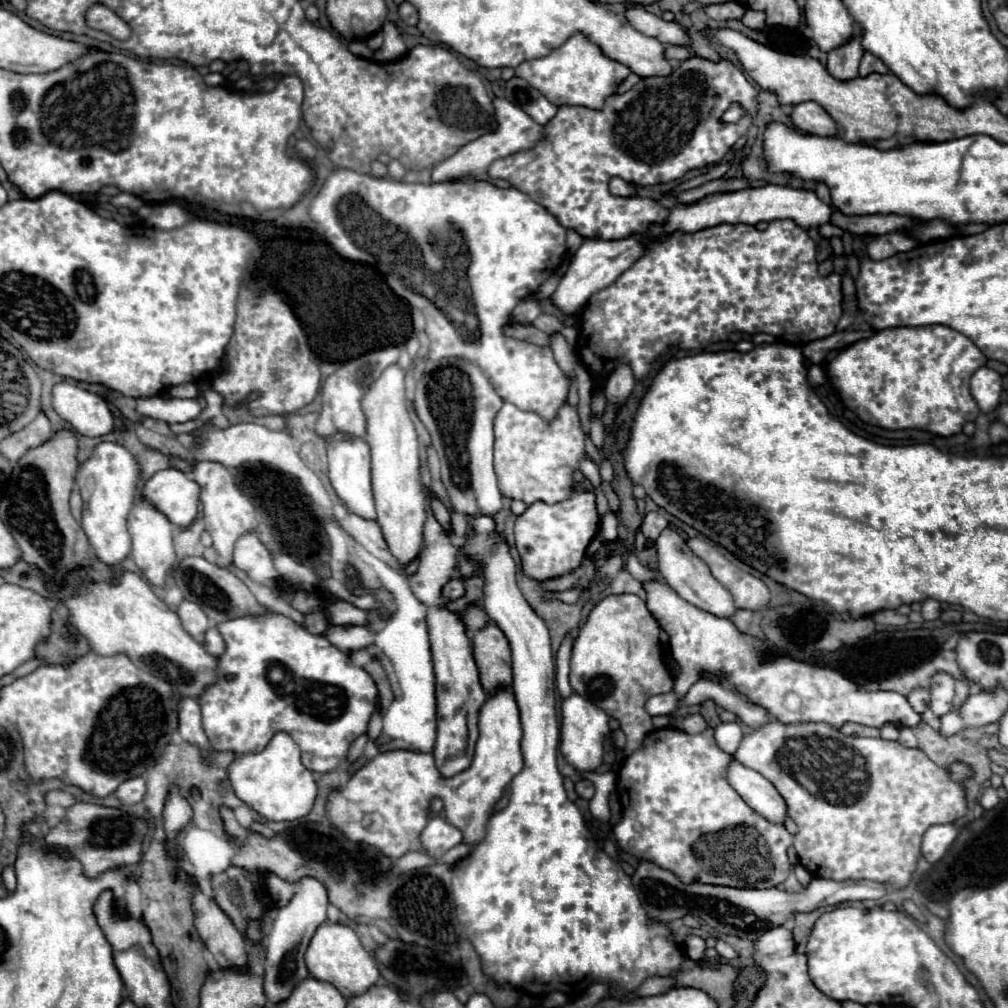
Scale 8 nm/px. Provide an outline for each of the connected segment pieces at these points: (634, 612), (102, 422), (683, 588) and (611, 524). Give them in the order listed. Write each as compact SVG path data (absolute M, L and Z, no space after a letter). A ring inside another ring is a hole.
M608 595L590 611L572 647L570 685L578 695L620 721L628 739L626 755L636 751L652 731L652 719L644 711L646 699L672 691L672 677L662 661L658 635L660 627L644 599L638 595Z
M58 383L52 391L52 405L80 435L102 437L114 429L114 415L108 403L78 385Z
M664 529L660 533L660 537L656 539L656 547L658 547L658 571L660 575L666 579L666 583L682 597L686 599L688 603L712 613L712 615L718 615L718 617L732 617L736 607L734 607L734 601L732 601L732 595L728 593L726 587L722 587L710 573L708 565L696 557L690 547L686 545L686 541L672 529Z
M608 509L604 519L602 519L602 529L600 529L600 537L608 539L608 541L616 541L618 539L618 521L614 517L614 513Z

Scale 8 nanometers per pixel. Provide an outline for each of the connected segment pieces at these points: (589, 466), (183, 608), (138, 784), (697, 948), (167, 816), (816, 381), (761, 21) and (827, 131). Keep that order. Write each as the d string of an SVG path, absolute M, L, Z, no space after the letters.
M586 455L584 459L582 459L582 463L580 463L580 471L592 481L592 485L594 487L600 487L600 473L598 473L598 465Z
M184 601L178 607L178 617L182 621L182 627L186 627L186 633L192 635L196 641L204 639L204 633L208 629L208 617L206 613L192 601Z
M136 777L136 779L128 779L124 781L118 789L116 789L116 799L122 805L134 805L142 801L142 795L146 793L146 781L144 777Z
M688 935L686 939L684 939L684 951L686 951L686 955L690 957L690 959L702 959L704 957L704 939L702 937L696 937L696 935Z
M172 789L168 795L168 803L164 809L164 827L168 835L168 843L174 843L176 833L192 819L192 809L186 799L180 797L178 789Z
M812 365L810 371L808 371L808 381L812 387L818 387L823 385L827 381L827 375L822 365Z
M748 9L740 21L750 29L764 29L766 27L766 15L762 15L762 11L754 11L754 9Z
M814 101L796 105L790 119L796 129L800 129L802 133L808 133L808 135L832 137L836 133L836 125L834 125L832 117Z

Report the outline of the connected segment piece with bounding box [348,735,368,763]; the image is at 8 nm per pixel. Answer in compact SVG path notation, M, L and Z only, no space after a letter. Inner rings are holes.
M360 735L360 737L350 745L350 749L348 749L348 761L350 761L350 763L354 763L354 761L364 753L366 741L368 741L368 735Z

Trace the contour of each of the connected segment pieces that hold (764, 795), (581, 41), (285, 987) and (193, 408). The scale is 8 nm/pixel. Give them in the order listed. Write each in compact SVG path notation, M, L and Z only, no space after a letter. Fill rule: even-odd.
M732 761L726 769L726 779L754 811L758 811L774 823L784 823L786 803L776 791L776 787L764 775L744 767L738 761Z
M574 33L562 47L554 49L546 57L530 59L520 63L514 69L516 77L526 79L534 89L542 91L550 103L560 105L584 105L590 109L602 109L604 99L616 93L616 87L628 77L630 67L622 63L614 63L608 55L602 55L602 49L596 43L590 43L586 35Z
M302 877L292 883L296 887L290 901L278 909L276 919L272 921L266 937L266 973L264 973L264 991L270 1003L278 1003L290 995L290 991L306 977L310 971L304 963L304 953L314 937L314 931L328 921L326 909L330 905L326 887L314 877Z
M158 395L136 399L136 411L142 417L162 419L166 423L184 423L196 419L200 409L202 407L196 399L162 399Z

